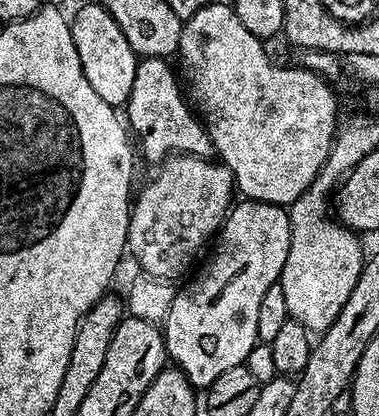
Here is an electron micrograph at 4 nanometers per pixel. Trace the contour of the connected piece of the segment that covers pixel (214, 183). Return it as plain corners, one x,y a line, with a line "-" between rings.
174,153
158,167
153,180
143,184
141,192
139,187
132,200
127,251
144,274
177,281
201,246
220,231
235,199
235,184
224,163
212,158

